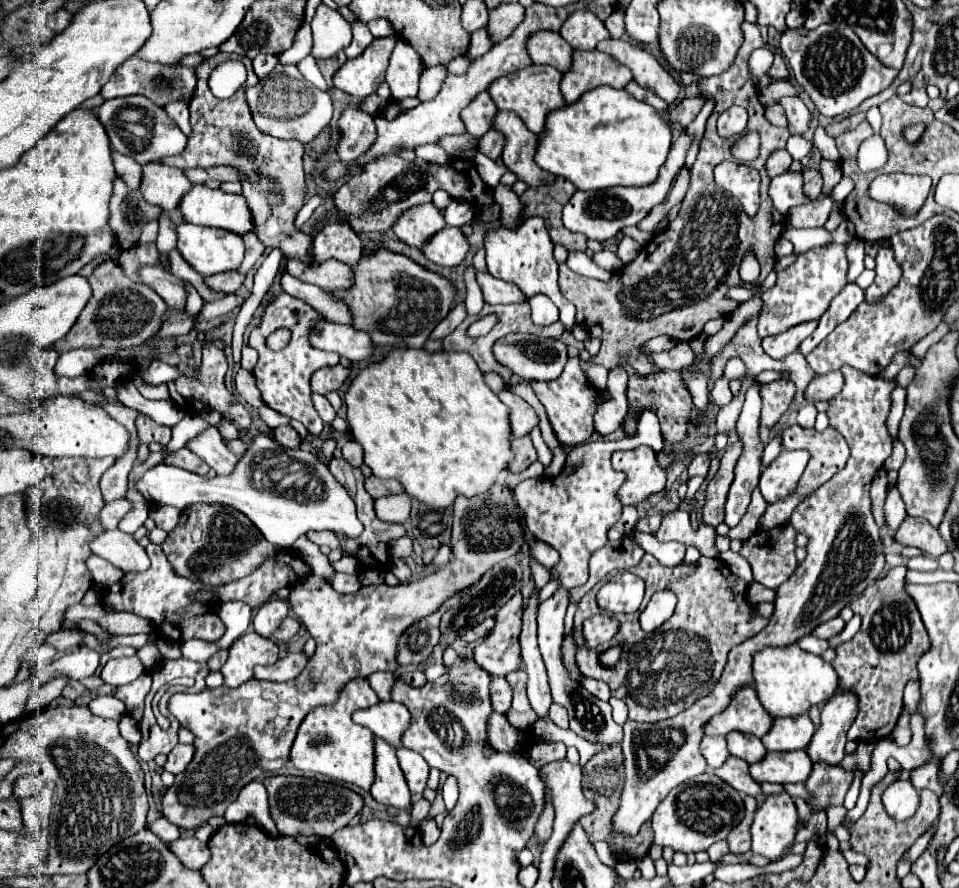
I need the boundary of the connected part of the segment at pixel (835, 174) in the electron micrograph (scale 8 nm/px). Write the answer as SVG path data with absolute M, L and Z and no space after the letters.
M820 159L820 173L822 173L822 179L824 179L824 195L842 179L842 173L840 173L840 167L836 161L830 161L830 159Z

